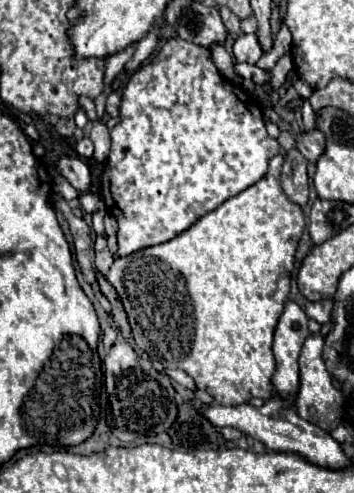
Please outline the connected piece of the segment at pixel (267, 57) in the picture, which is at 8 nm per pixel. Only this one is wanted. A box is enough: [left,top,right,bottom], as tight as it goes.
[258,22,292,70]

